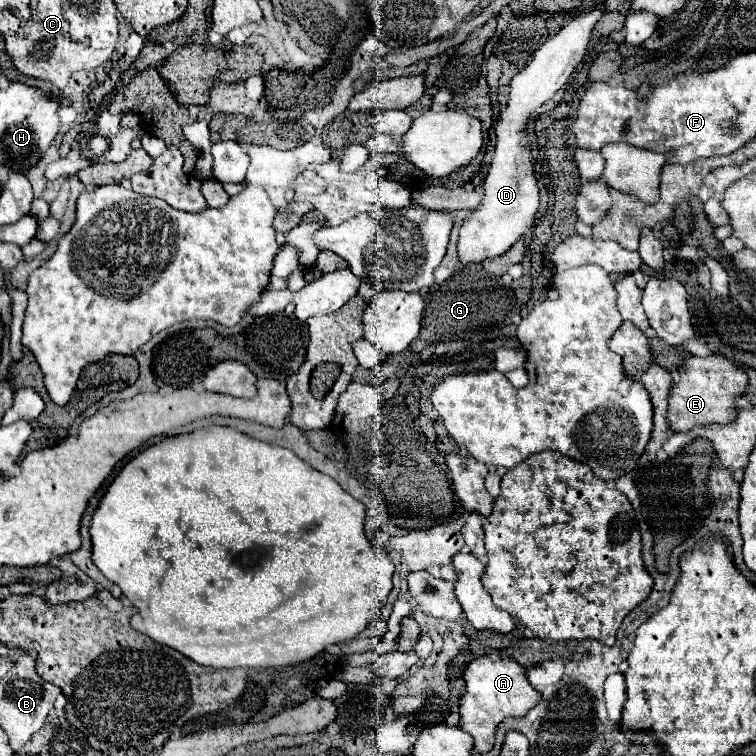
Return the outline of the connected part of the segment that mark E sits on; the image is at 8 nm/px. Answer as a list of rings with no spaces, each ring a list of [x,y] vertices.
[[[713,354],[707,358],[691,356],[679,368],[679,382],[673,384],[669,396],[669,424],[675,432],[689,432],[695,426],[729,424],[735,418],[735,398],[747,390],[747,374],[741,366],[727,360],[725,356]]]

